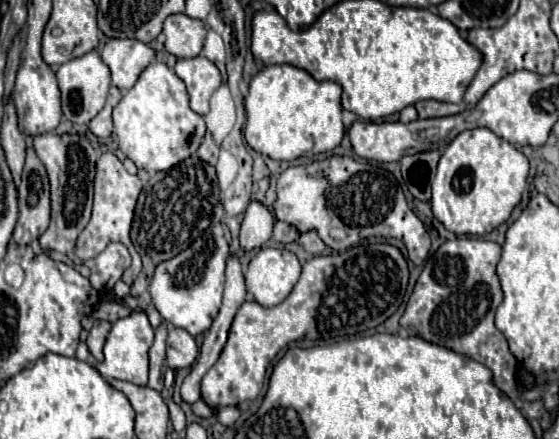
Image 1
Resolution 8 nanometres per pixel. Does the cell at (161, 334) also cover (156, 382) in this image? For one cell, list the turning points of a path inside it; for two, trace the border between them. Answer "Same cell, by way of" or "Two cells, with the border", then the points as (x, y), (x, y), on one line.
Same cell, by way of (159, 358)

